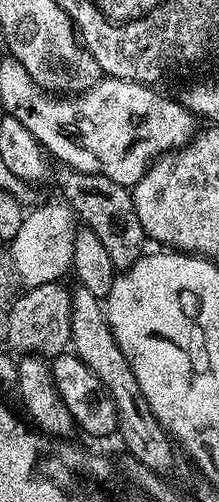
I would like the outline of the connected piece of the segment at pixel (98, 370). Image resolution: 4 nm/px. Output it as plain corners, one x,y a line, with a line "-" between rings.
76,286
71,289
72,321
70,334
72,335
71,351
102,382
108,391
108,397
114,402
118,414
118,437
125,444
126,452
136,457
143,465
161,474
168,474
172,468
172,448
174,441
168,431
154,418
154,410
150,410
150,402
146,402
146,394
142,394
142,386
138,386
138,378
134,378
134,370
130,370
130,362
126,362
126,354
118,346
108,325
105,305
101,297
90,294
90,290

